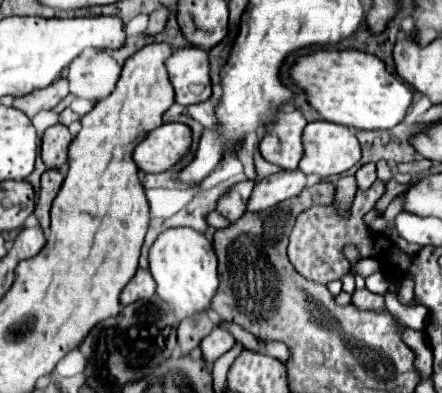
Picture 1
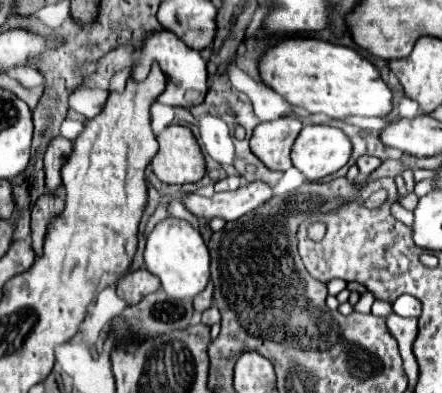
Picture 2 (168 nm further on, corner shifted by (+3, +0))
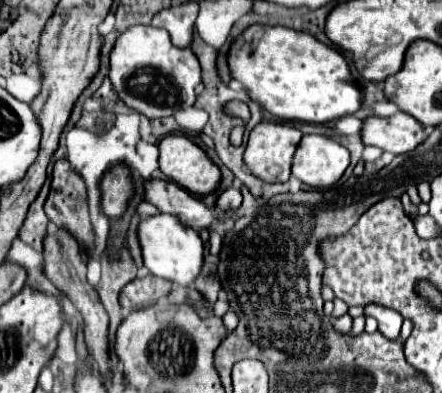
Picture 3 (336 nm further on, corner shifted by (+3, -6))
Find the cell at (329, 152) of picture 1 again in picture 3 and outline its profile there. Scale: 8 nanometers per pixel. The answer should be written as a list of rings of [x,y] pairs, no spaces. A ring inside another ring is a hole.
[[[309,134],[303,136],[293,156],[293,176],[307,186],[333,186],[349,166],[349,152],[335,140]]]

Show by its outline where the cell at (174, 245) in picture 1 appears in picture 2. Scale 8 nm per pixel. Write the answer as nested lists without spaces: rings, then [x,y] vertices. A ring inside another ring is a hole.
[[[165,218],[155,226],[155,230],[147,236],[145,246],[145,266],[151,274],[155,274],[161,280],[161,290],[175,298],[195,298],[209,282],[209,250],[203,242],[197,228],[193,228],[185,220],[177,218]]]

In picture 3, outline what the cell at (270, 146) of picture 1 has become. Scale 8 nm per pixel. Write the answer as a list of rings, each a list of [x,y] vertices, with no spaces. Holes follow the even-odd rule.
[[[259,122],[249,134],[243,162],[253,176],[267,180],[269,184],[287,182],[291,176],[291,160],[293,160],[293,154],[295,154],[295,148],[297,148],[301,136],[303,134],[293,126],[275,124],[275,122]]]

